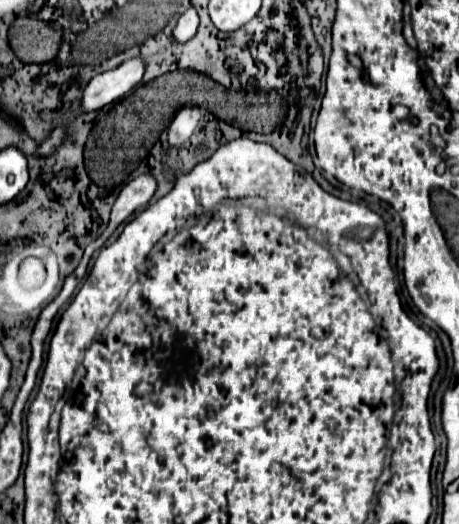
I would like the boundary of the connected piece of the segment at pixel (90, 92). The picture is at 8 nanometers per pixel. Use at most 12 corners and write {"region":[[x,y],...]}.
{"region":[[126,60],[98,74],[82,94],[80,112],[126,96],[144,76],[144,62]]}

